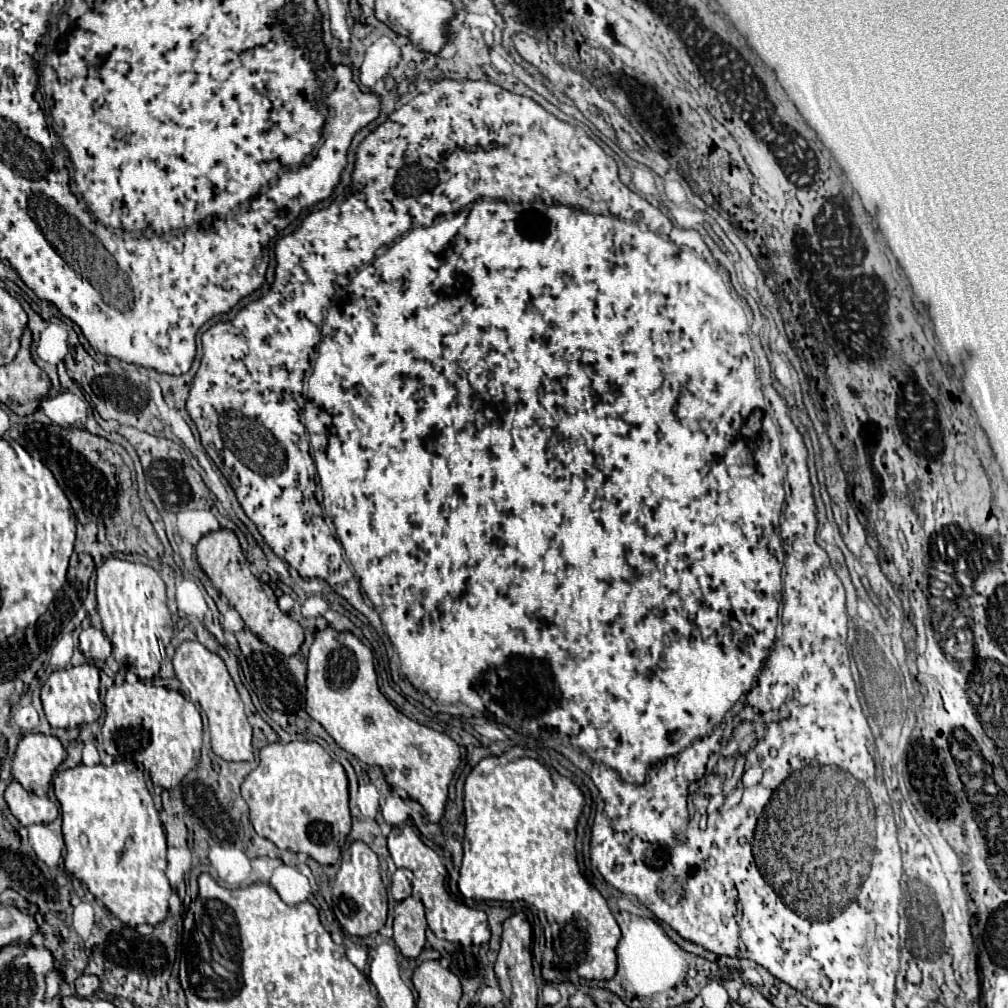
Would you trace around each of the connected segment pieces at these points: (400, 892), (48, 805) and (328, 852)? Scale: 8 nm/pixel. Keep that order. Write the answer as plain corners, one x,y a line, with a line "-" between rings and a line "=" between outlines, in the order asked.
396,869
396,873
392,875
390,891
396,901
402,901
402,899
406,899
408,895
411,895
412,882
404,875
404,869
=
12,781
6,787
6,803
24,827
34,823
50,823
58,817
58,807
48,797
38,797
26,791
18,781
=
310,741
270,743
260,751
260,765
242,783
254,829
280,849
302,851
320,865
340,859
342,843
350,831
348,777
322,745

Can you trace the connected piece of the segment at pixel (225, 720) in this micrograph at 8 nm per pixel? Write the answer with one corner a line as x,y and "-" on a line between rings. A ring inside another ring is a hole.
186,641
176,649
172,663
174,663
174,671
180,671
178,673
180,679
186,677
196,689
196,699
210,723
212,751
226,761
254,761
252,727
248,723
248,717
244,713
244,703
234,687
232,677
228,675
224,661
216,653
210,653
198,641

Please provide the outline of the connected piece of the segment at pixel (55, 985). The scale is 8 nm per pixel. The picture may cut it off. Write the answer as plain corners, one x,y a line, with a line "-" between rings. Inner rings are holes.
58,969
56,973
50,973
50,975
48,975
48,979
46,979
46,983
48,983
46,999
52,999
54,995
58,995
58,993
60,993
60,989
62,989
62,985
64,985
64,975
62,975
62,971

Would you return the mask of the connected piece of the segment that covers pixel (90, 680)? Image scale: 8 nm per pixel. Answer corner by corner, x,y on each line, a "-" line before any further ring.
78,665
78,667
54,671
42,685
42,693
40,693
48,723
54,729
58,727
70,729
82,723
94,723
102,713
102,703
98,699
98,683
100,683
98,667
94,665

